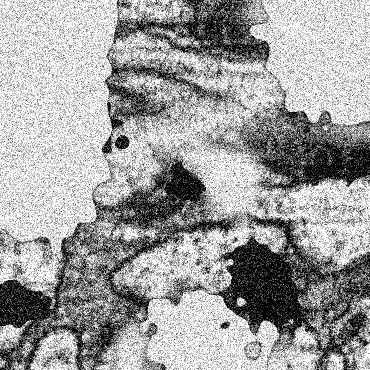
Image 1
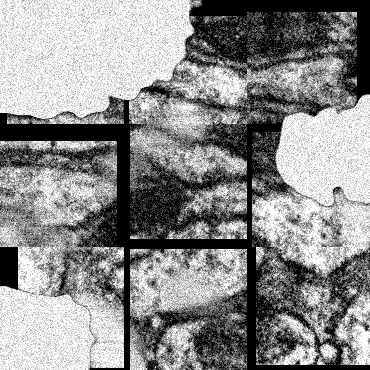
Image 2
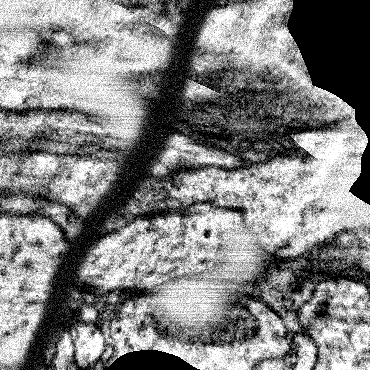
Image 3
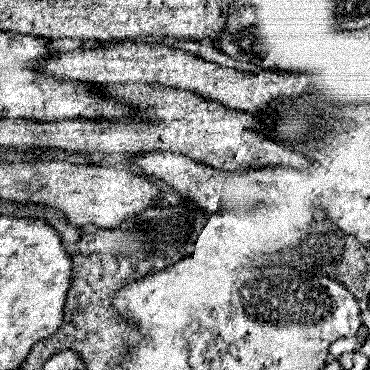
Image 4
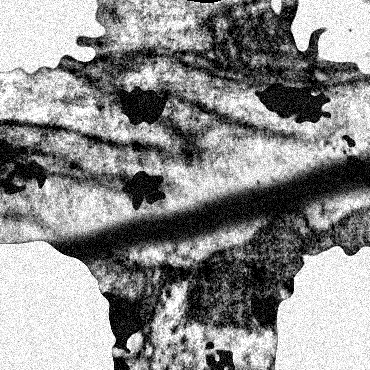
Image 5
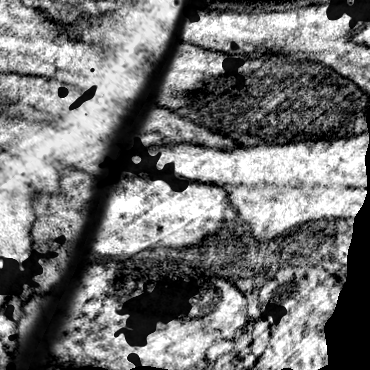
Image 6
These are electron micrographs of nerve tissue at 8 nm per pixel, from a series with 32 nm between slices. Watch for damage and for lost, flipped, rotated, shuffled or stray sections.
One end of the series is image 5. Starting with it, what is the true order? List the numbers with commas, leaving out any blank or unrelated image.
5, 6, 1, 3, 4, 2

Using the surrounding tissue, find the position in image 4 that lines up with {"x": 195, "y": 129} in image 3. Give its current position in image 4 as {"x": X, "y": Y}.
{"x": 275, "y": 129}

